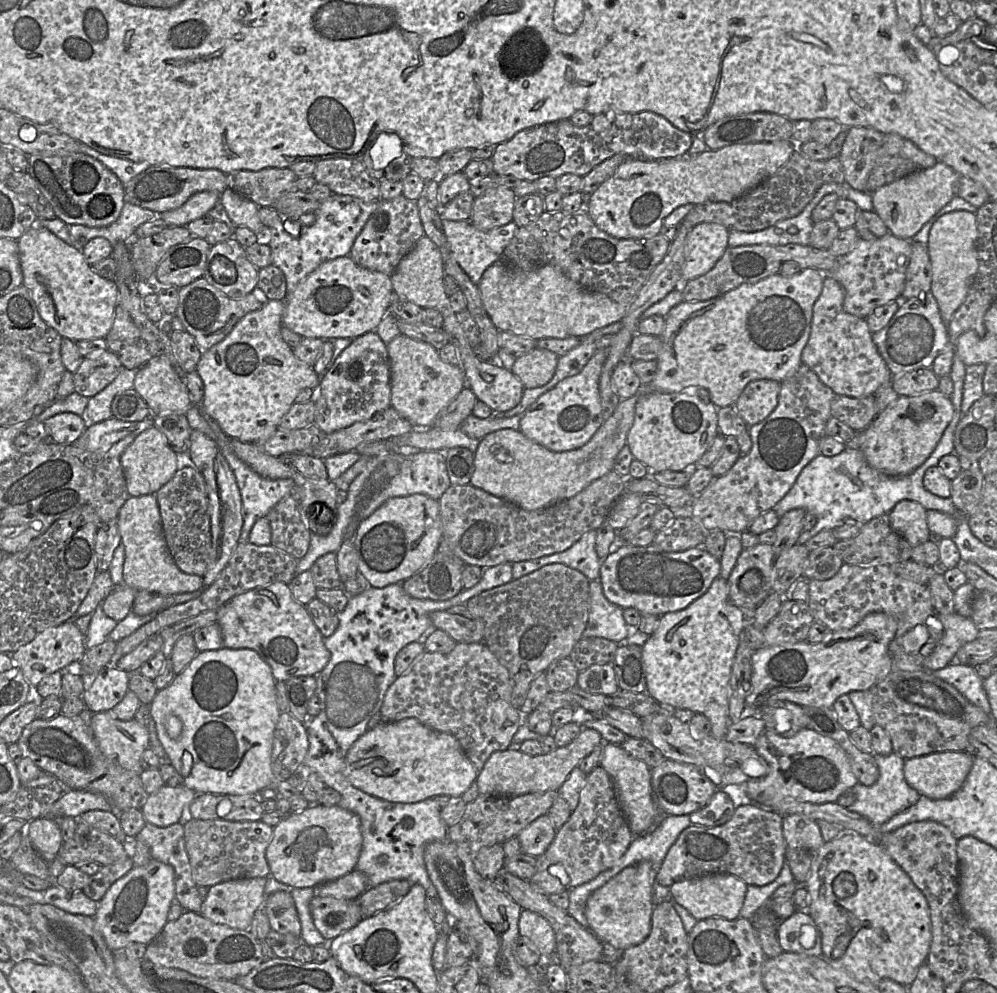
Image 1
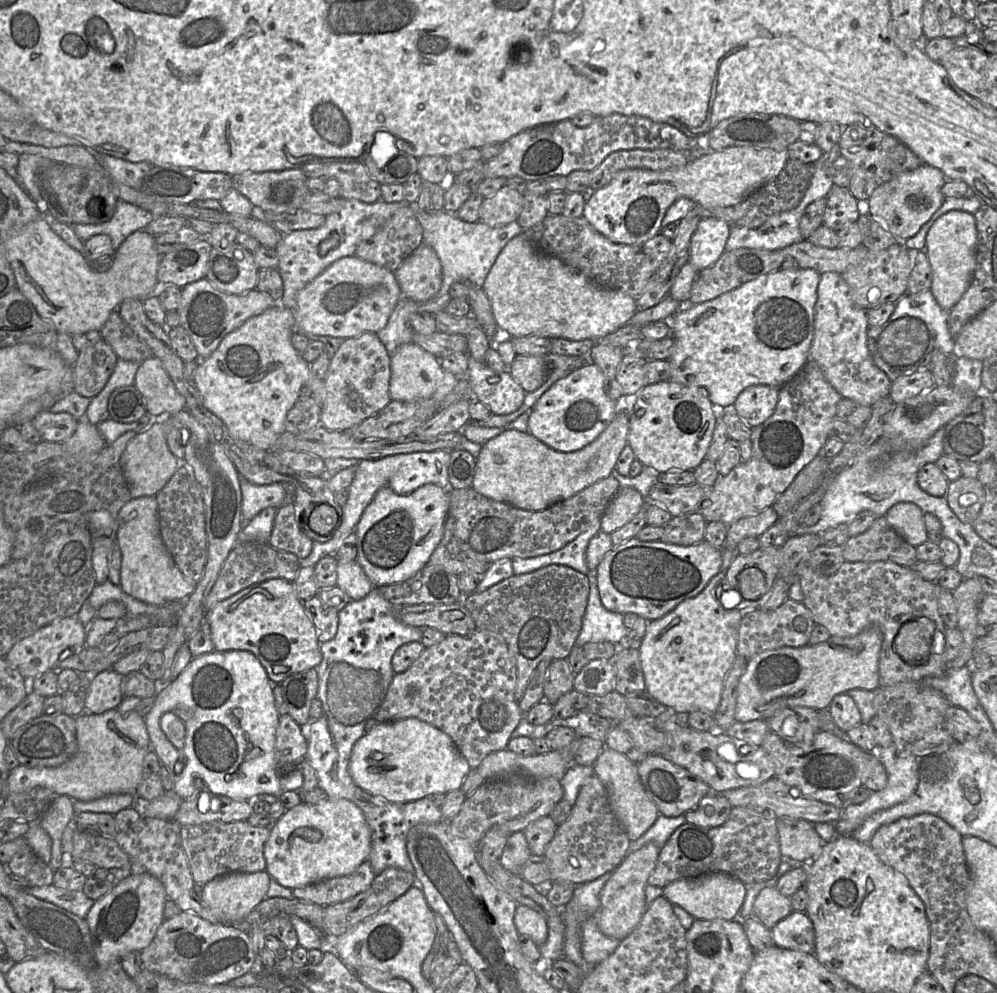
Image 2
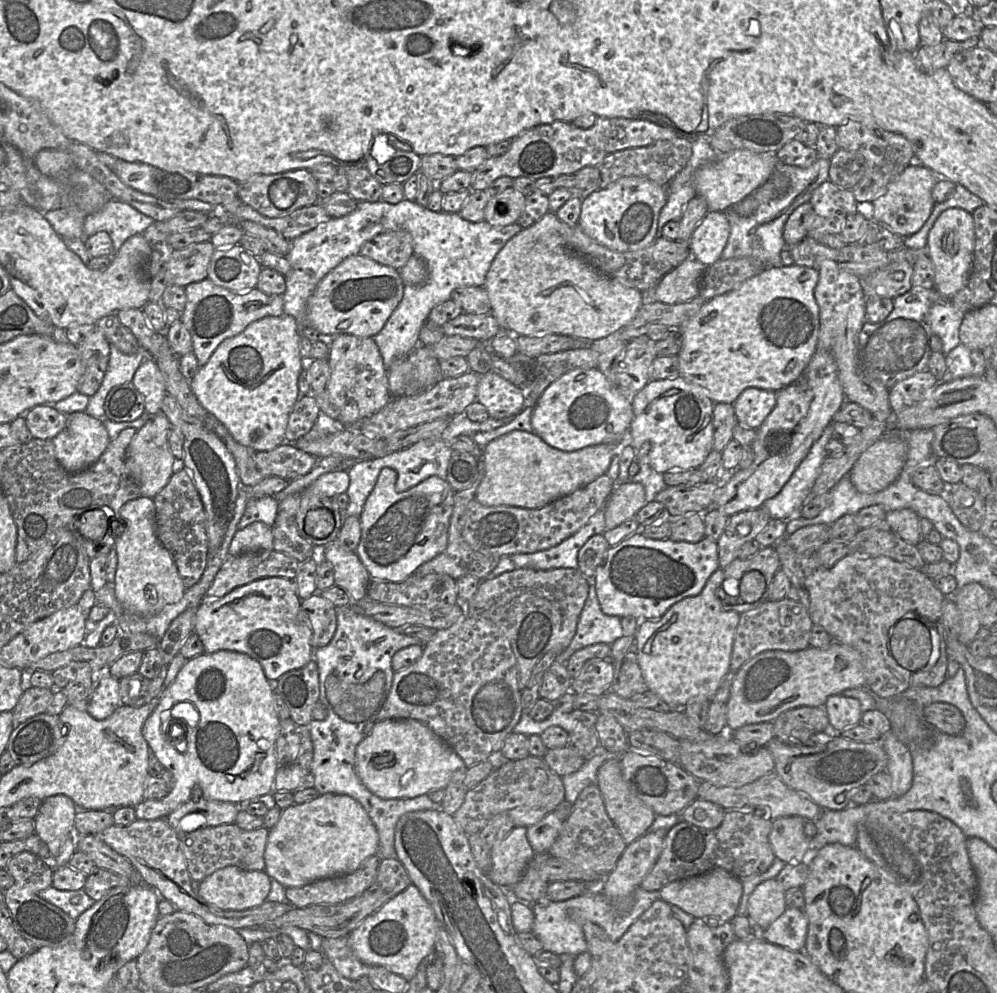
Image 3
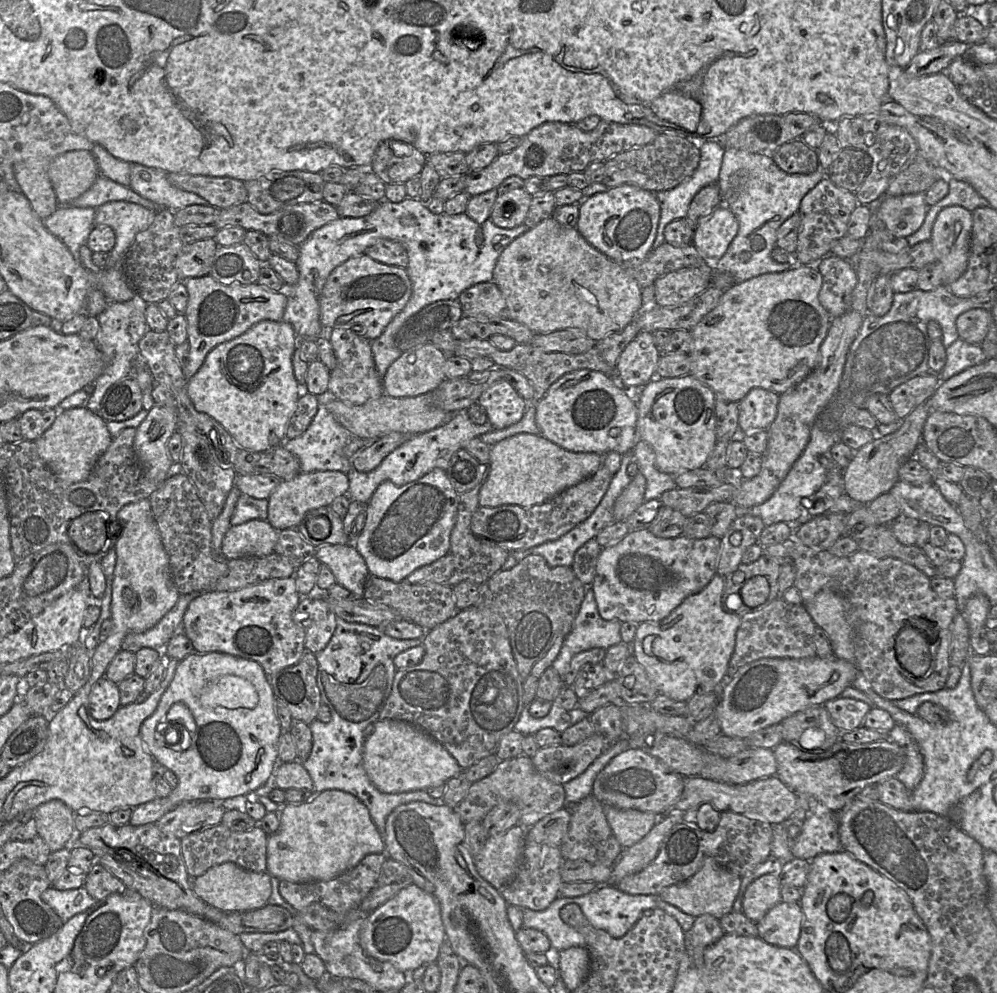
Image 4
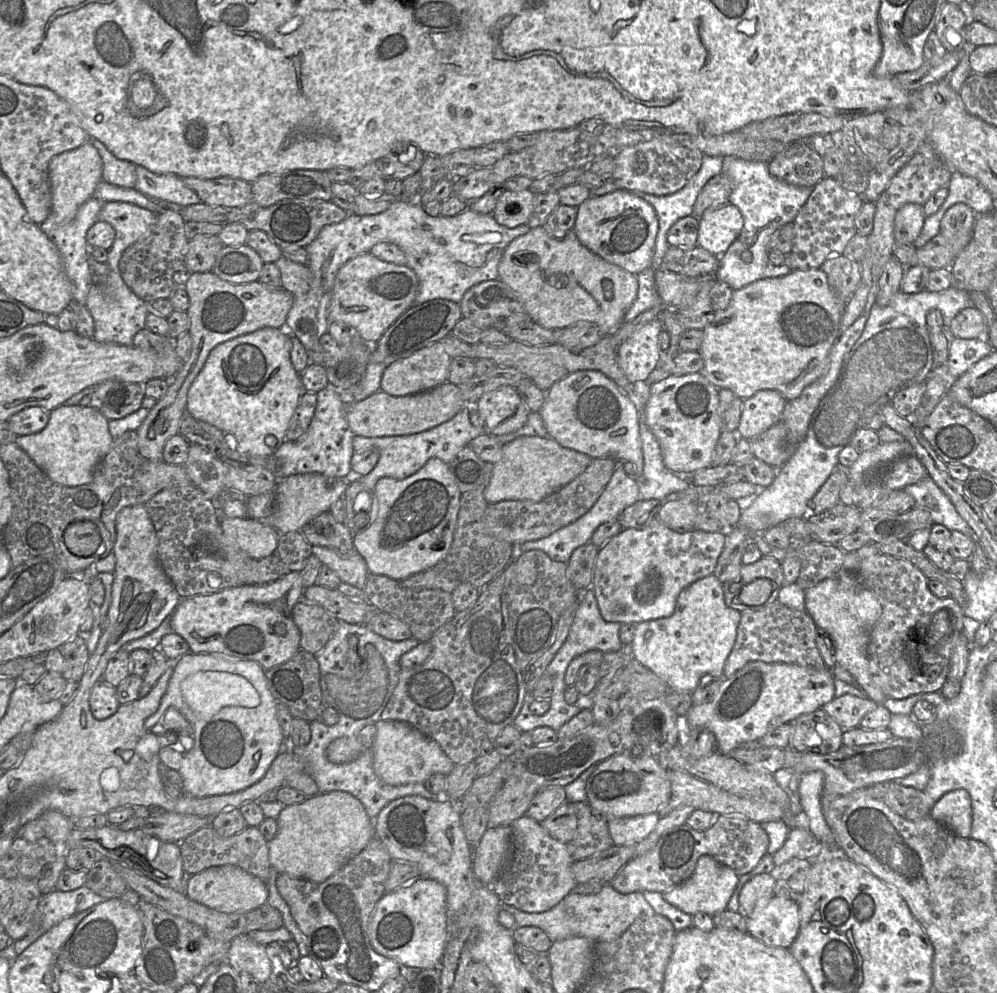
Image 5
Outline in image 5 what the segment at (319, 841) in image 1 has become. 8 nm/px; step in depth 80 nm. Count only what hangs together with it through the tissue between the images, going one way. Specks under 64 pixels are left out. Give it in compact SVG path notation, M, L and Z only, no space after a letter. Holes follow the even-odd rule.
M332 791L307 797L302 803L285 805L277 818L277 833L269 841L269 862L279 873L316 883L324 882L359 854L375 836L374 822L364 805L349 792Z

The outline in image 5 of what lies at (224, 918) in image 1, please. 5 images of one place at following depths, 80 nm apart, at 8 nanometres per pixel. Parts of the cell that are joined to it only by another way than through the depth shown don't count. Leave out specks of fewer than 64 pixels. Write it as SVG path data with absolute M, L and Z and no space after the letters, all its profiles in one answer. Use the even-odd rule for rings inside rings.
M223 865L193 874L186 884L185 894L191 900L223 913L245 913L267 902L269 888L265 881L240 867Z

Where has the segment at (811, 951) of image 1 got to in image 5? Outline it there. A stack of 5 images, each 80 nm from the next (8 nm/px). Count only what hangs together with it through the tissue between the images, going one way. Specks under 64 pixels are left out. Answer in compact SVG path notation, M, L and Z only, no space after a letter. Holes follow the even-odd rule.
M773 896L766 907L746 918L746 927L764 945L789 949L800 927L798 899Z

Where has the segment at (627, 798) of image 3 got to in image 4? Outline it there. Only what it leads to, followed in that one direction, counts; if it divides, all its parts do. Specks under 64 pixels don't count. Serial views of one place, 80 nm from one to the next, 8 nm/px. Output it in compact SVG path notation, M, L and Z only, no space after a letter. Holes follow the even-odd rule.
M604 805L606 819L623 849L642 840L655 826L658 814Z

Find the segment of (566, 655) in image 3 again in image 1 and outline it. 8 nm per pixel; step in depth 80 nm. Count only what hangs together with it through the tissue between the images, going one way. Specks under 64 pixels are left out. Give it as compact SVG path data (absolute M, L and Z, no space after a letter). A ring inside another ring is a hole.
M599 580L590 581L590 610L582 638L600 637L620 645L631 632L623 618L623 609L605 597Z

